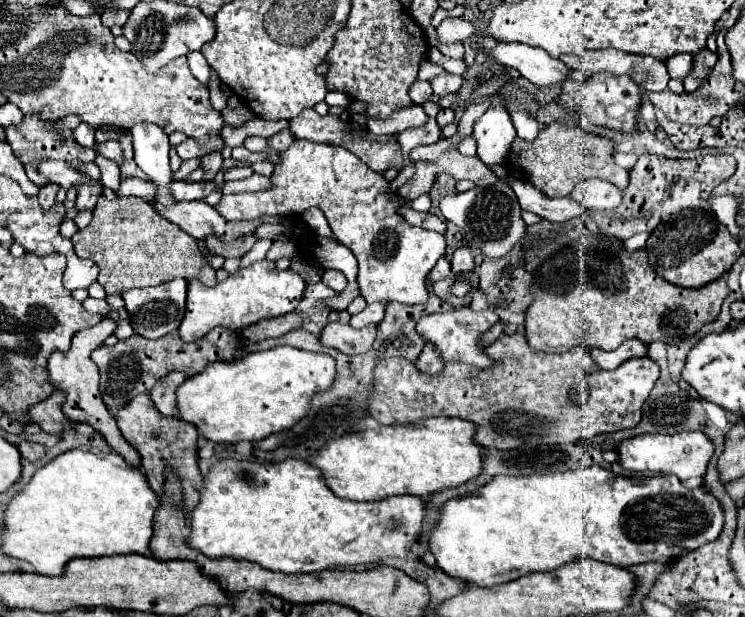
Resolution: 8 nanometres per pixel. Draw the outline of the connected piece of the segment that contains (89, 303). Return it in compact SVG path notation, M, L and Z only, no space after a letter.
M87 298L87 300L83 302L83 308L85 308L87 312L101 314L101 316L107 316L107 314L113 310L105 300L95 300L95 298Z

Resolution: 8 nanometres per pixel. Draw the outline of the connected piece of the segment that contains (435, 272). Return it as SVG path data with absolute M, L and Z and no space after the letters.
M443 256L443 258L439 258L439 262L435 264L435 268L429 272L429 280L431 282L437 282L437 280L443 280L443 278L447 278L447 276L451 276L451 264L449 264L449 260Z

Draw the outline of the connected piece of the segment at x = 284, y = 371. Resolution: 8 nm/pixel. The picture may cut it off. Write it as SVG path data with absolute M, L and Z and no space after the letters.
M277 346L265 352L253 352L237 362L213 362L203 372L187 378L177 390L179 418L197 426L211 442L259 442L275 432L289 430L295 422L301 422L311 408L311 398L323 390L329 390L335 382L335 360L327 354L305 352L291 346Z

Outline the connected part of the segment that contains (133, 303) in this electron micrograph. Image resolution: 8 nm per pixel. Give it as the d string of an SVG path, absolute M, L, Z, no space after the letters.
M175 278L171 282L159 284L155 288L143 288L143 290L127 290L121 294L125 300L125 310L131 314L131 326L133 330L143 336L157 340L169 332L175 332L183 320L185 314L185 296L187 296L187 282L183 278Z

